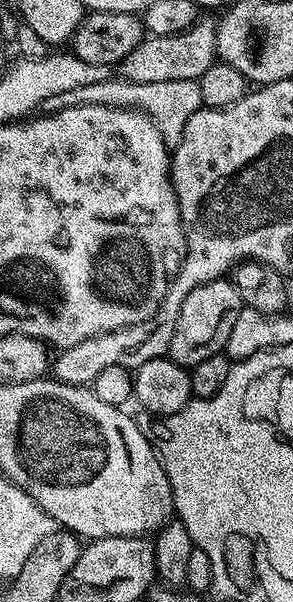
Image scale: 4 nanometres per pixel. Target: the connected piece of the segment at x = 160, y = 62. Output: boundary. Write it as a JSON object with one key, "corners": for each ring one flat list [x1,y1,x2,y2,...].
{"corners":[[203,16,187,31,179,34,146,37,139,46,131,50,131,54,127,54,127,58,121,60,117,70,122,79,140,84,197,80,216,61,216,52,216,21]]}

